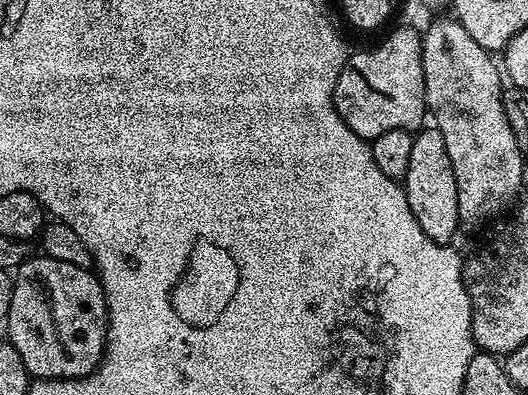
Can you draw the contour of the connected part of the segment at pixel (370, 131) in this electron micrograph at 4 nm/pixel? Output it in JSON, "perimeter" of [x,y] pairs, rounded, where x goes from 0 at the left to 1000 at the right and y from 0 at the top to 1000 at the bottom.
{"perimeter":[[[750,71],[714,122],[669,129],[652,159],[629,261],[648,309],[699,359],[716,339],[731,339],[731,329],[794,327],[807,304],[797,84],[780,71]]]}

